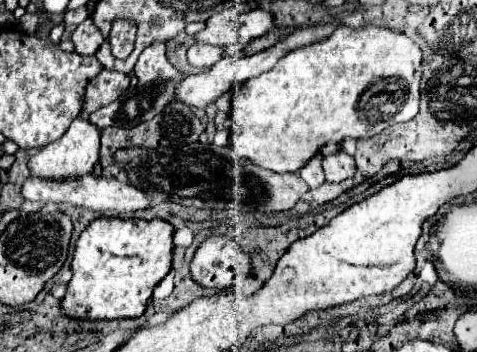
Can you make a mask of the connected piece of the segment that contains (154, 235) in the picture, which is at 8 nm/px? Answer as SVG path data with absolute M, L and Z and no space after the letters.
M96 219L76 241L72 279L60 303L70 319L128 319L140 317L154 287L168 275L172 265L174 227L162 219Z

